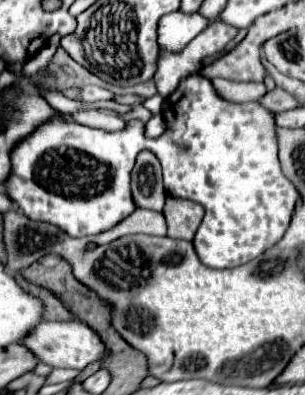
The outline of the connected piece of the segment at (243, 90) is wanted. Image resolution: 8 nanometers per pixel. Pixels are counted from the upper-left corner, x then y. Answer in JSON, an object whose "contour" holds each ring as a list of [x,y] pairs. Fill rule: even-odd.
{"contour":[[[213,79],[213,87],[221,99],[229,103],[249,103],[267,93],[265,83],[237,83],[229,79]]]}

